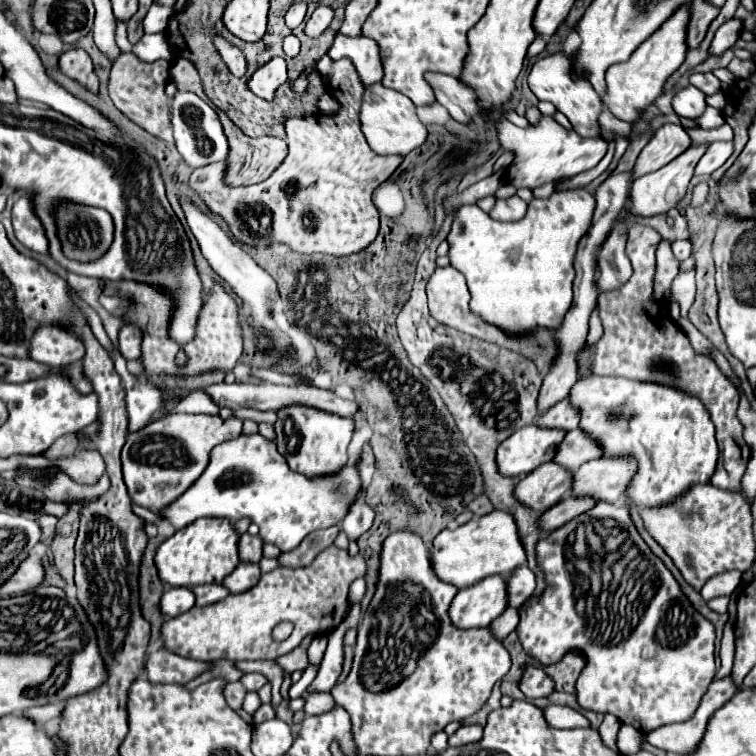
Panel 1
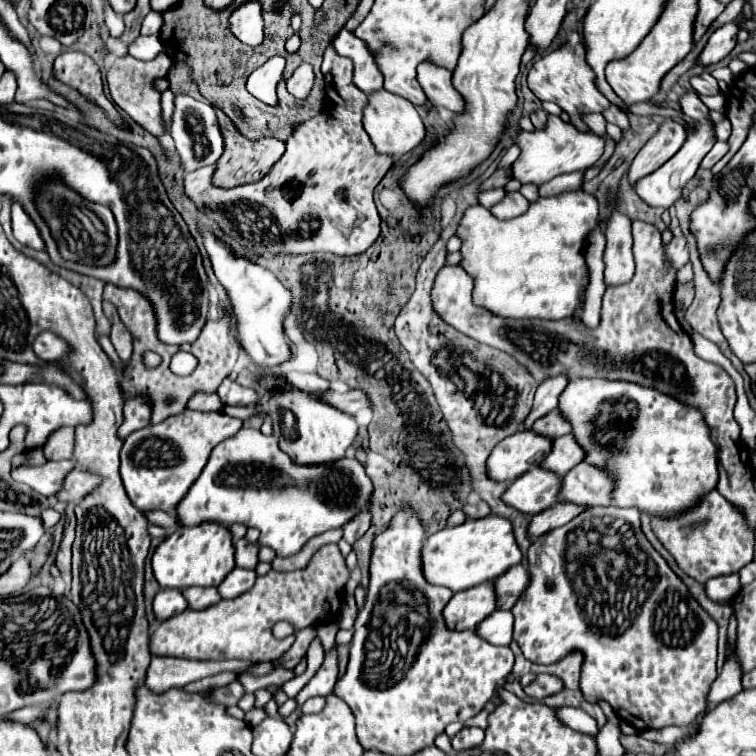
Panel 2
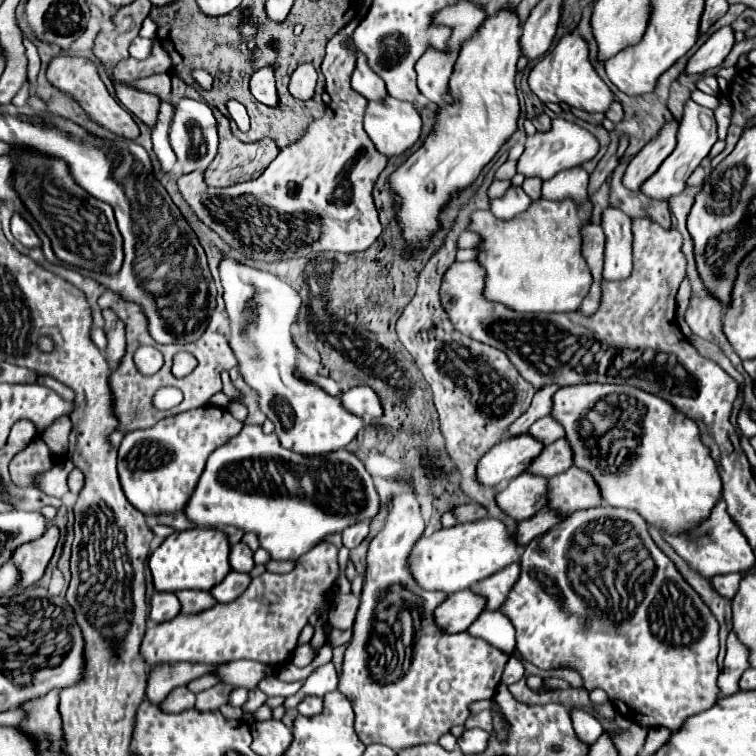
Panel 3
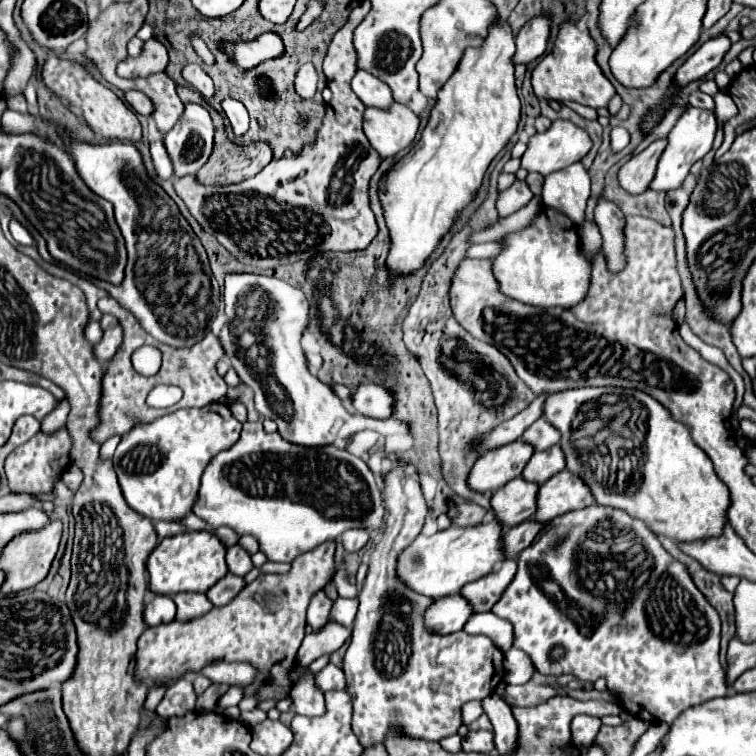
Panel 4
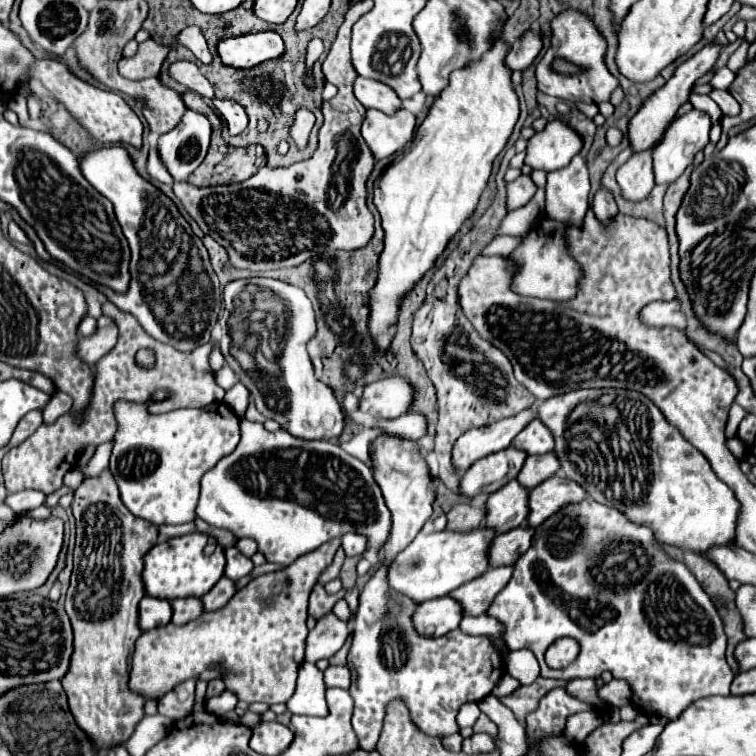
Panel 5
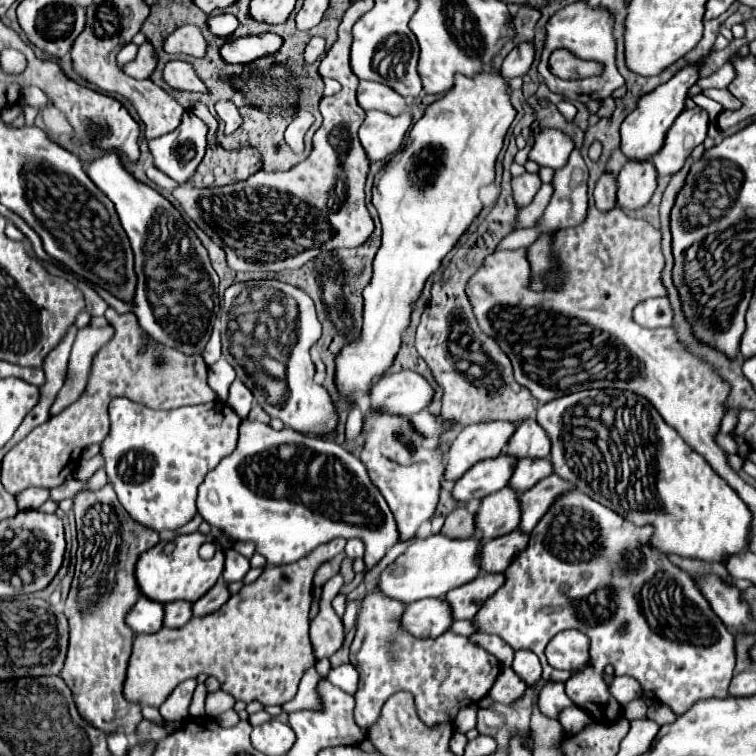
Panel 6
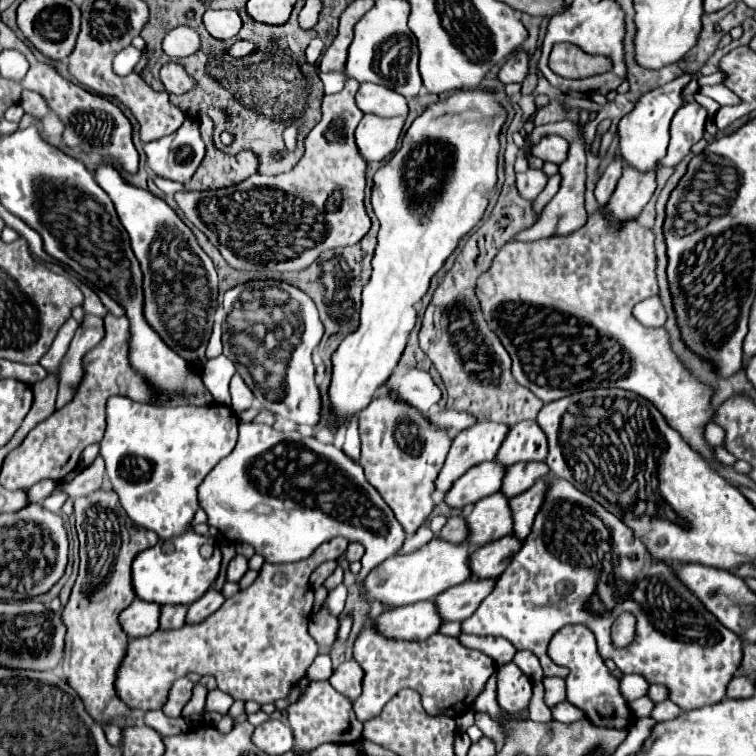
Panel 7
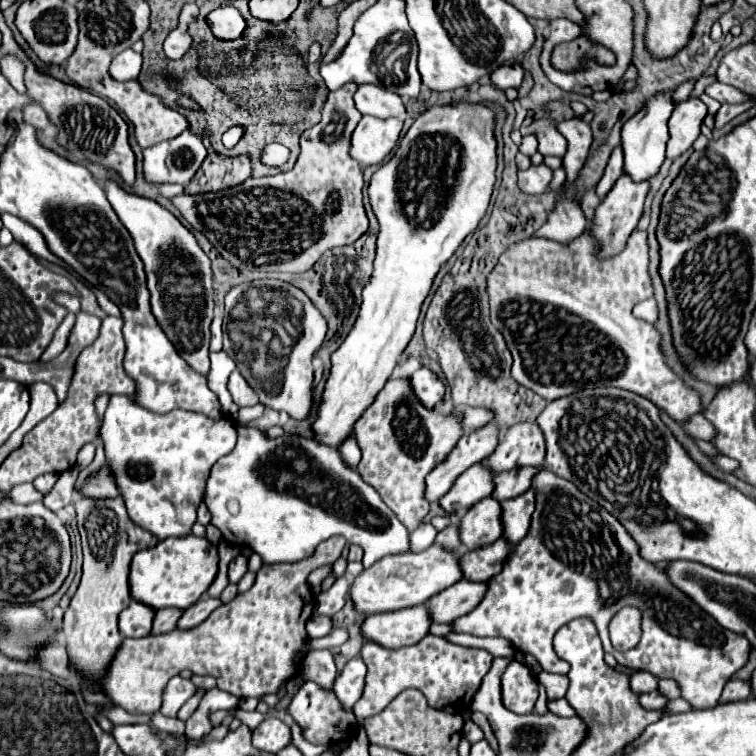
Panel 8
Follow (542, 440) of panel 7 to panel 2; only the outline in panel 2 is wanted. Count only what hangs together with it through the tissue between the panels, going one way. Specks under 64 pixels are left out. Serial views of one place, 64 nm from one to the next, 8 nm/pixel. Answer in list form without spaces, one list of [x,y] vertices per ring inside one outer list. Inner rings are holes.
[[[544,416],[544,418],[538,418],[534,422],[532,430],[540,436],[548,436],[550,440],[556,440],[562,434],[570,432],[570,424],[562,416]]]

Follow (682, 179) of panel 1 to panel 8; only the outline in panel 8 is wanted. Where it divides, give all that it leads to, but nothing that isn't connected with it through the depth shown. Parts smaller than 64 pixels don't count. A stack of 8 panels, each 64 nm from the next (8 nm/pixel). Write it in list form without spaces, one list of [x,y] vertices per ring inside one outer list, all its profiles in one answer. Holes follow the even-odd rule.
[[[688,98],[676,104],[668,120],[670,140],[668,140],[666,156],[670,160],[680,156],[694,144],[694,140],[700,136],[700,126],[704,116],[706,116],[706,104],[700,98]]]

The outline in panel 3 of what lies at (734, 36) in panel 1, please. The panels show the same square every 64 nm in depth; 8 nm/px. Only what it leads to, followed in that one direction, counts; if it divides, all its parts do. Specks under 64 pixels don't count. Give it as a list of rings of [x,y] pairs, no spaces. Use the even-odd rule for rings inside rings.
[[[730,26],[714,32],[688,60],[684,74],[704,74],[724,62],[728,52],[734,46],[734,32]]]

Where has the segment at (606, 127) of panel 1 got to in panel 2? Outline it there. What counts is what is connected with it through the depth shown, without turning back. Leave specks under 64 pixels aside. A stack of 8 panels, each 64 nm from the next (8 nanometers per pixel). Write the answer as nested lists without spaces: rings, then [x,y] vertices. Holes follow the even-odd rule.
[[[610,106],[610,108],[606,108],[604,112],[604,118],[606,118],[606,122],[612,122],[612,124],[616,124],[616,126],[620,126],[622,130],[624,128],[628,128],[628,118],[626,118],[626,114],[622,112],[622,108],[618,108],[618,106]]]

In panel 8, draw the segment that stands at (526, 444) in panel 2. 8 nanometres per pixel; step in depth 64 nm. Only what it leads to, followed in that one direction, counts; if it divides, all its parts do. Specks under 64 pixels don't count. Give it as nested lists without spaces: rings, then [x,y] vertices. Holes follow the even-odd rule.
[[[474,464],[456,480],[456,484],[450,488],[446,496],[440,498],[440,506],[444,512],[452,514],[458,510],[466,510],[480,502],[482,498],[490,496],[492,492],[492,472],[488,472],[486,466]]]

